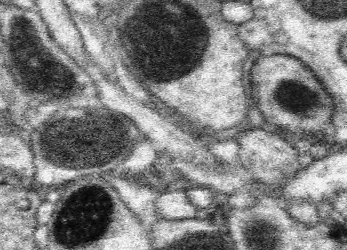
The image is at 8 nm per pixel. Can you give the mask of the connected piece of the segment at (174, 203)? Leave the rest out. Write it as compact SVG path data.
M183 190L164 192L157 197L157 200L155 200L157 218L178 221L185 220L185 218L195 218L196 211L199 209L189 202Z

